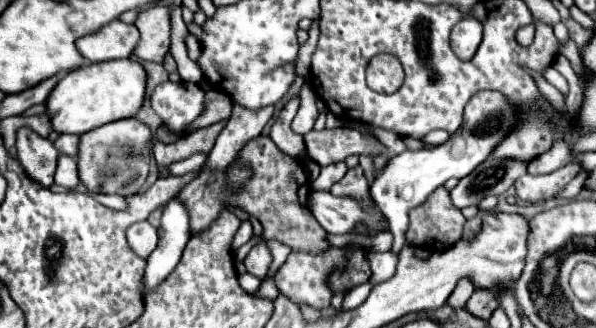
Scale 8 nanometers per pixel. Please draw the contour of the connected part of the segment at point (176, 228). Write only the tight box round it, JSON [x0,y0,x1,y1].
[142,198,190,296]

